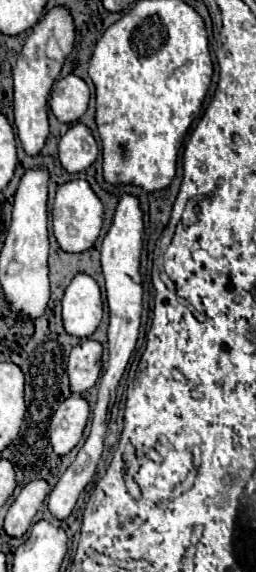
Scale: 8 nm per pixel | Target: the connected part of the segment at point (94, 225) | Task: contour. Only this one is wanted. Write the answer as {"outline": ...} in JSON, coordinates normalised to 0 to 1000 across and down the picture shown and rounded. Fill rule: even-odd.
{"outline":[[[301,311],[301,315],[254,318],[223,332],[199,374],[207,374],[207,409],[254,441],[332,441],[371,427],[402,392],[402,357],[387,343],[355,332],[340,315]]]}

